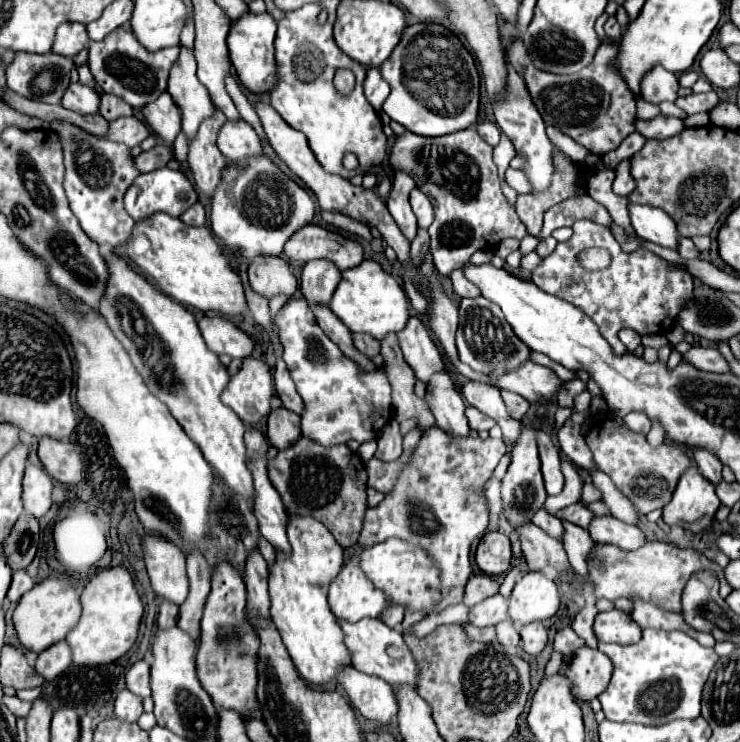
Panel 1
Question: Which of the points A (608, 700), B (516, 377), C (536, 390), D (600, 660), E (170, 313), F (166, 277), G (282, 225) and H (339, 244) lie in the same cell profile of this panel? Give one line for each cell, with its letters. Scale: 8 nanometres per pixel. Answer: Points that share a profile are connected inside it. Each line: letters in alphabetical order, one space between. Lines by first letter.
A
B C
D
E
F
G
H

